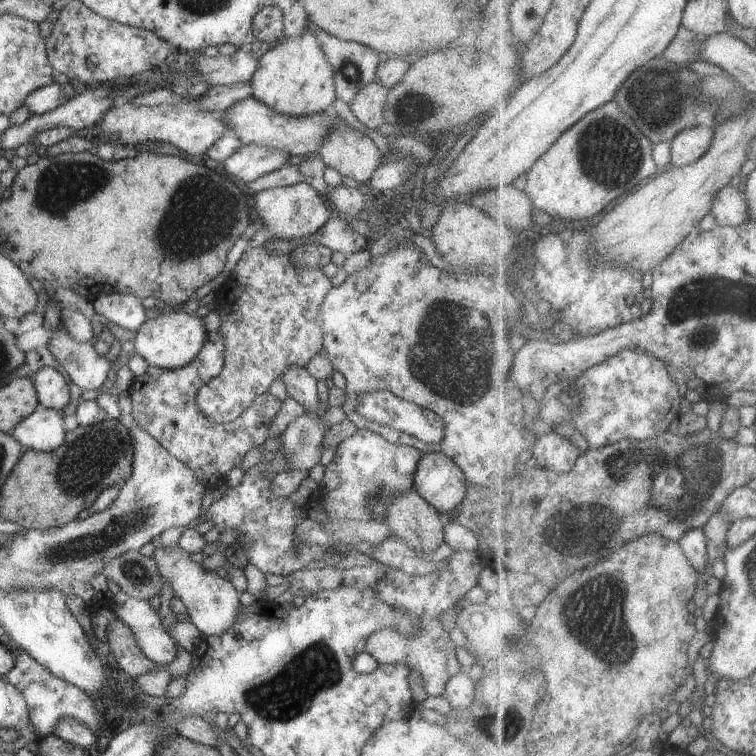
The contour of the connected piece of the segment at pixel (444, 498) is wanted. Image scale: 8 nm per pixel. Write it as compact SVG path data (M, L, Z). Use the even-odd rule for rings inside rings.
M440 452L423 454L414 470L412 488L439 513L449 516L468 492L462 469Z

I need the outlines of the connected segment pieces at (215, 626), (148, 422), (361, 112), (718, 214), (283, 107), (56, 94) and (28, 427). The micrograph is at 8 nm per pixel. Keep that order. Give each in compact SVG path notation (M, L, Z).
M158 537L152 540L152 544L155 547L152 558L156 562L158 572L172 586L174 595L186 606L192 624L203 636L220 636L228 632L228 628L236 622L236 616L241 608L240 594L232 582L220 577L214 571L206 570L202 564L192 561L190 553L182 550L178 544L164 547Z
M219 329L208 332L202 350L188 366L164 370L149 365L142 376L133 377L127 389L133 406L128 421L146 430L168 454L184 462L207 488L226 482L226 474L242 463L246 453L263 445L268 428L280 410L280 399L270 393L256 396L232 422L218 424L202 414L196 394L202 385L207 385L220 374L225 363L225 348Z
M378 81L365 85L357 94L350 110L360 124L378 130L384 123L384 106L389 90Z
M729 184L720 191L716 198L712 214L718 224L722 226L742 226L752 218L752 209L747 193Z
M308 30L300 36L287 35L281 42L272 45L272 48L264 54L259 62L259 68L249 81L253 97L260 103L265 103L268 108L272 108L278 114L284 116L310 116L310 114L320 114L331 110L337 101L335 94L335 83L333 82L334 72L328 63L326 54L322 51L316 36Z
M52 82L50 85L38 88L34 93L31 93L22 107L26 107L30 114L40 116L64 105L71 99L69 93L74 94L74 92L75 86L70 82L65 86Z
M36 409L9 433L24 448L50 452L64 442L66 432L64 417L56 409Z

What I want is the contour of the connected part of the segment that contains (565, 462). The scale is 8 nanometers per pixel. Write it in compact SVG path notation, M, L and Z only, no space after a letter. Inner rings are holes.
M551 431L539 436L534 457L540 467L558 472L572 472L584 453L578 444L558 432Z

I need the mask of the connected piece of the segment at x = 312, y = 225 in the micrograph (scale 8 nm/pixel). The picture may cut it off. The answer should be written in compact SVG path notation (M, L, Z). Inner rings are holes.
M306 182L264 189L254 194L255 211L264 229L277 239L298 239L318 232L332 216L323 196ZM277 235L277 236L276 236Z

